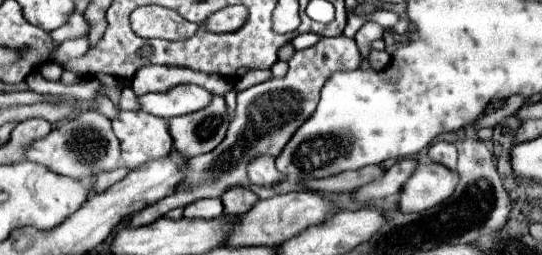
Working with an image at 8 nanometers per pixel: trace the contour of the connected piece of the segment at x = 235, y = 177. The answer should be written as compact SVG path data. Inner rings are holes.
M341 35L331 39L323 37L317 45L295 51L287 63L289 63L289 71L283 79L273 77L265 83L253 85L237 93L237 107L223 143L205 155L193 157L189 161L185 183L181 183L181 187L177 187L173 195L133 213L125 223L127 227L149 225L175 207L187 207L189 203L203 197L221 197L229 187L247 185L249 179L245 175L245 167L249 159L253 159L253 155L263 155L263 153L277 157L283 151L285 143L293 137L297 127L301 127L301 123L309 115L313 115L319 103L319 91L329 79L329 75L333 75L333 71L359 69L361 55L355 39Z

